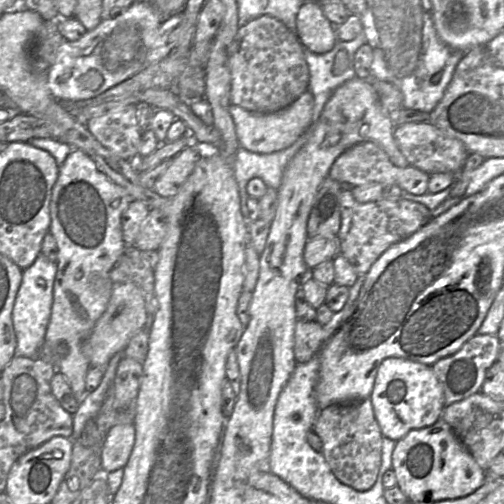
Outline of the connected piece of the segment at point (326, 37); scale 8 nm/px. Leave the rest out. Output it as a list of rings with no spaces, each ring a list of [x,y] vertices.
[[[306,1],[299,8],[296,35],[306,49],[316,54],[330,51],[337,42],[335,26],[324,16],[321,5],[314,1]]]

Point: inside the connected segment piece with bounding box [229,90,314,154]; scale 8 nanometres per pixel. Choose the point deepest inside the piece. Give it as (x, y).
(263, 133)

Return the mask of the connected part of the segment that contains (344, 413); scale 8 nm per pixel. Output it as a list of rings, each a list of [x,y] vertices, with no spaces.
[[[369,398],[321,409],[313,430],[321,439],[325,460],[342,484],[359,492],[367,491],[375,484],[381,465],[383,436]]]

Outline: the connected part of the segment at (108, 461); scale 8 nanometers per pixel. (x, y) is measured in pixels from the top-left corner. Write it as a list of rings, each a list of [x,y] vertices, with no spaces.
[[[119,424],[110,428],[103,442],[101,465],[104,473],[124,468],[135,442],[134,424]]]

